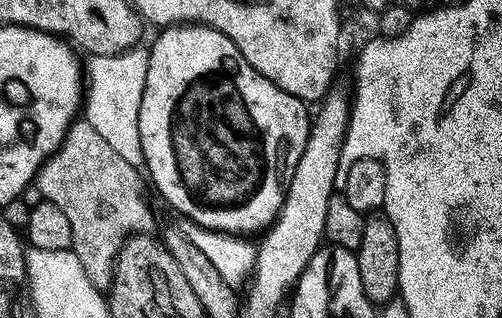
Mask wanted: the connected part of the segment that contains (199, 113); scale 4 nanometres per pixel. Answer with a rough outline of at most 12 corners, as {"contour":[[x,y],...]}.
{"contour":[[217,28],[148,52],[147,179],[185,220],[263,233],[310,108]]}

